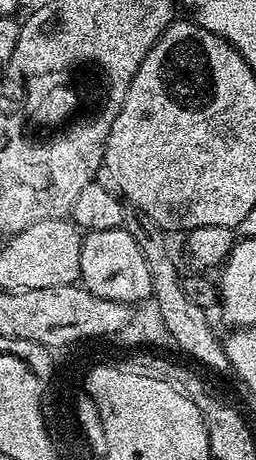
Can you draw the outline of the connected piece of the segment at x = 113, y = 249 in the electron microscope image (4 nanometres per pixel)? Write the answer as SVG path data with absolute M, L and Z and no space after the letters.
M123 227L89 231L84 235L79 282L92 295L106 301L137 305L143 299L152 299L152 282L150 269L146 269L146 257L142 257L138 241L134 241L131 233Z

